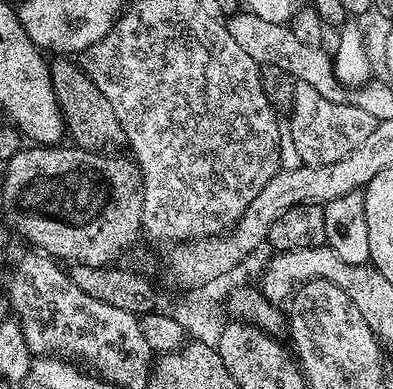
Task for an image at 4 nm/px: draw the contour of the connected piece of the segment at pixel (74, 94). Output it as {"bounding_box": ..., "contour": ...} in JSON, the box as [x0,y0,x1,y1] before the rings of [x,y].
{"bounding_box":[48,58,126,152],"contour":[[[56,58],[49,63],[48,69],[54,94],[64,115],[64,127],[70,140],[72,136],[71,143],[91,152],[123,149],[126,144],[124,131],[118,118],[114,118],[114,110],[110,110],[110,101],[106,99],[106,94],[102,94],[102,90],[98,90],[98,86],[94,86],[94,82],[90,82],[79,63],[72,58]]]}

